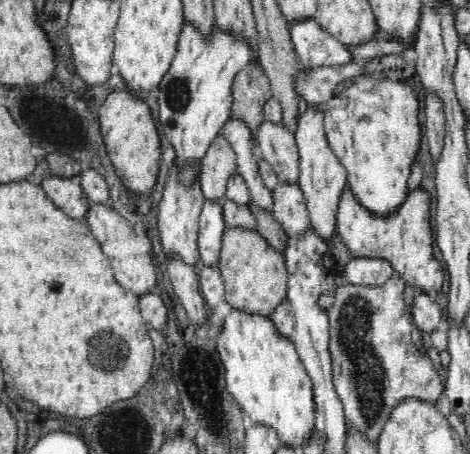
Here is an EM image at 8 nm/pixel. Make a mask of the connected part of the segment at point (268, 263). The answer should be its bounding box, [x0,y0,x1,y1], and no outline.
[219,226,288,316]

